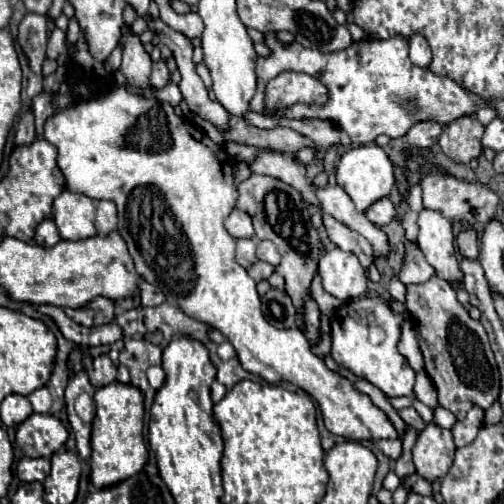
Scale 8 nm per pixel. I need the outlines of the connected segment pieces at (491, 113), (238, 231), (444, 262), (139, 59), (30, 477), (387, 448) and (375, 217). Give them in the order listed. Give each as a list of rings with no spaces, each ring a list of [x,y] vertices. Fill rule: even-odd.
[[[480,103],[478,105],[478,111],[476,111],[476,119],[482,123],[482,125],[488,125],[492,119],[496,117],[496,111],[492,107],[488,107],[486,103]]]
[[[232,209],[232,213],[226,217],[224,221],[226,231],[238,239],[238,237],[254,237],[254,229],[252,229],[252,219],[246,211],[240,209]]]
[[[422,209],[418,215],[418,247],[426,261],[436,269],[436,277],[444,281],[462,279],[460,265],[454,257],[452,223],[440,213]]]
[[[128,25],[122,27],[120,47],[122,47],[120,71],[124,73],[126,81],[136,87],[150,87],[148,85],[148,75],[152,71],[150,55],[144,51],[140,37],[134,35]]]
[[[24,457],[20,459],[18,467],[16,467],[16,475],[20,477],[20,481],[44,481],[46,475],[50,471],[50,459],[46,457],[38,457],[38,459],[32,459],[32,457]]]
[[[384,439],[378,443],[380,449],[384,451],[384,455],[388,455],[390,459],[398,459],[402,455],[402,439],[396,439],[396,441],[390,441],[390,439]]]
[[[388,197],[378,199],[376,203],[372,203],[366,209],[366,217],[376,225],[388,225],[394,219],[394,215],[396,215],[396,207],[392,205],[392,201]]]

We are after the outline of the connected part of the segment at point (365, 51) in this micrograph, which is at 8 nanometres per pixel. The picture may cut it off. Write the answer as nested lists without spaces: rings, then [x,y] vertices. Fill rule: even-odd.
[[[276,31],[264,33],[264,43],[270,49],[270,55],[256,59],[258,81],[250,109],[262,113],[264,87],[280,71],[308,73],[328,87],[328,103],[322,107],[292,105],[284,111],[278,111],[278,115],[292,119],[328,119],[350,135],[352,145],[372,143],[378,135],[388,135],[394,139],[404,137],[408,129],[420,121],[436,121],[440,125],[448,125],[460,117],[474,115],[476,111],[476,103],[462,85],[448,77],[436,75],[426,67],[416,67],[410,61],[408,43],[402,35],[394,35],[390,39],[362,39],[358,43],[352,43],[352,47],[334,53],[308,49],[298,41],[282,43],[276,37]]]

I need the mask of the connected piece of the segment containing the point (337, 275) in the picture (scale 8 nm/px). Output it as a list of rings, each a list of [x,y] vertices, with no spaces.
[[[338,247],[322,255],[320,279],[322,279],[324,291],[342,301],[360,297],[368,285],[366,271],[356,259],[356,255],[342,251]]]

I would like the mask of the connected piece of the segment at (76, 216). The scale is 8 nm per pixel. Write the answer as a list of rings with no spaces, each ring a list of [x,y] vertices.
[[[64,189],[62,195],[56,199],[54,223],[58,225],[62,239],[82,241],[94,237],[96,235],[94,215],[96,215],[94,201],[82,193],[72,193]]]

